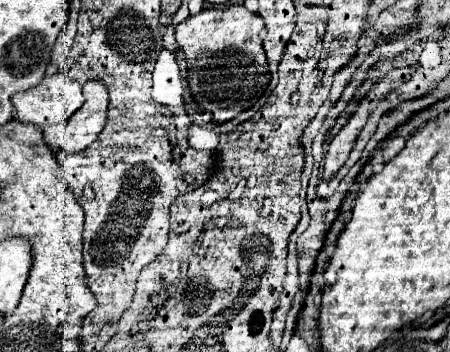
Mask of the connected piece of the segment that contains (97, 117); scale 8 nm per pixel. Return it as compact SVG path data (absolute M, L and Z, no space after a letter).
M90 80L84 84L84 98L86 102L76 114L60 124L44 126L42 136L50 148L62 152L80 152L88 148L96 136L102 132L108 112L108 90L102 82Z

